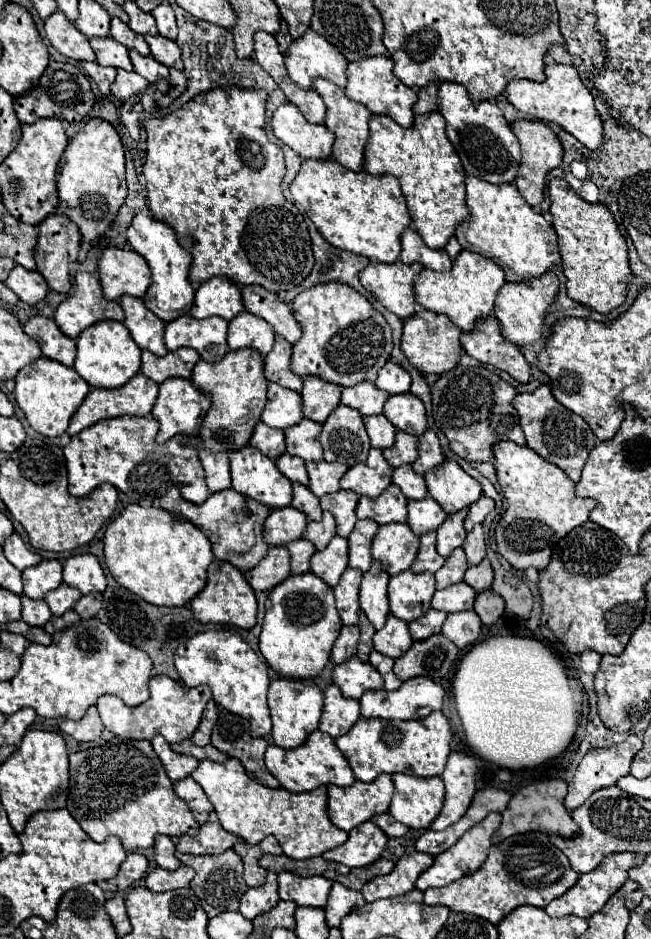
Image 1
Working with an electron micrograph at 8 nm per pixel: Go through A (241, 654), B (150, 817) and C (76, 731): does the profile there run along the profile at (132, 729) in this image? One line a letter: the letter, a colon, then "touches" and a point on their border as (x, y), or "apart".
A: touches (197, 686)
B: touches (131, 738)
C: touches (99, 716)

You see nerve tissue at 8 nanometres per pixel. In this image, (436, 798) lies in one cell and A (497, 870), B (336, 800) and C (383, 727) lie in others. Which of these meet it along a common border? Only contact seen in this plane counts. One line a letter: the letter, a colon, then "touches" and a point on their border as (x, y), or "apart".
A: apart
B: touches (393, 793)
C: touches (416, 776)

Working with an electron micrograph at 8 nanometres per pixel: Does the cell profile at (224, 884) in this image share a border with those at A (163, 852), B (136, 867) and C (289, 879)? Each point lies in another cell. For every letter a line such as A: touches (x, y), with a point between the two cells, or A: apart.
A: touches (178, 859)
B: apart
C: apart

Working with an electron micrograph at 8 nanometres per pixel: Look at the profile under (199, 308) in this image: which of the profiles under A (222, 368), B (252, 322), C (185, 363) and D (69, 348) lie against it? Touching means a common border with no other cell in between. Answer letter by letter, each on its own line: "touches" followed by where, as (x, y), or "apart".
A: apart
B: touches (236, 315)
C: apart
D: apart

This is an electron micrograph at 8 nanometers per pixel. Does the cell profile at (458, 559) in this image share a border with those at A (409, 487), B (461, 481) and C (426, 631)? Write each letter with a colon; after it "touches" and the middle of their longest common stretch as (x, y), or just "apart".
A: apart
B: apart
C: apart

